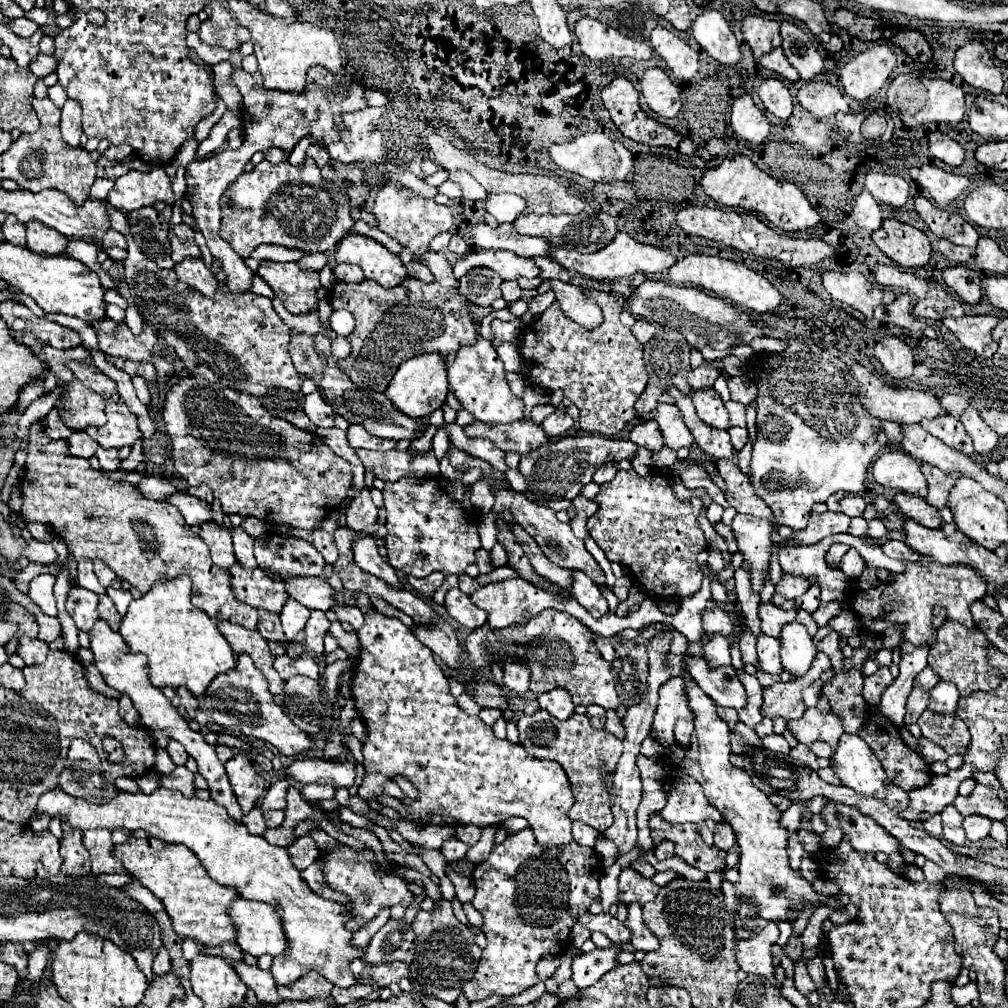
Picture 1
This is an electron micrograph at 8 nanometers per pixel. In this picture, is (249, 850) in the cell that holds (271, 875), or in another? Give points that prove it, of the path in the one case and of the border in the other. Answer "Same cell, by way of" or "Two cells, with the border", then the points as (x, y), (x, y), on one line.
Same cell, by way of (256, 867)

